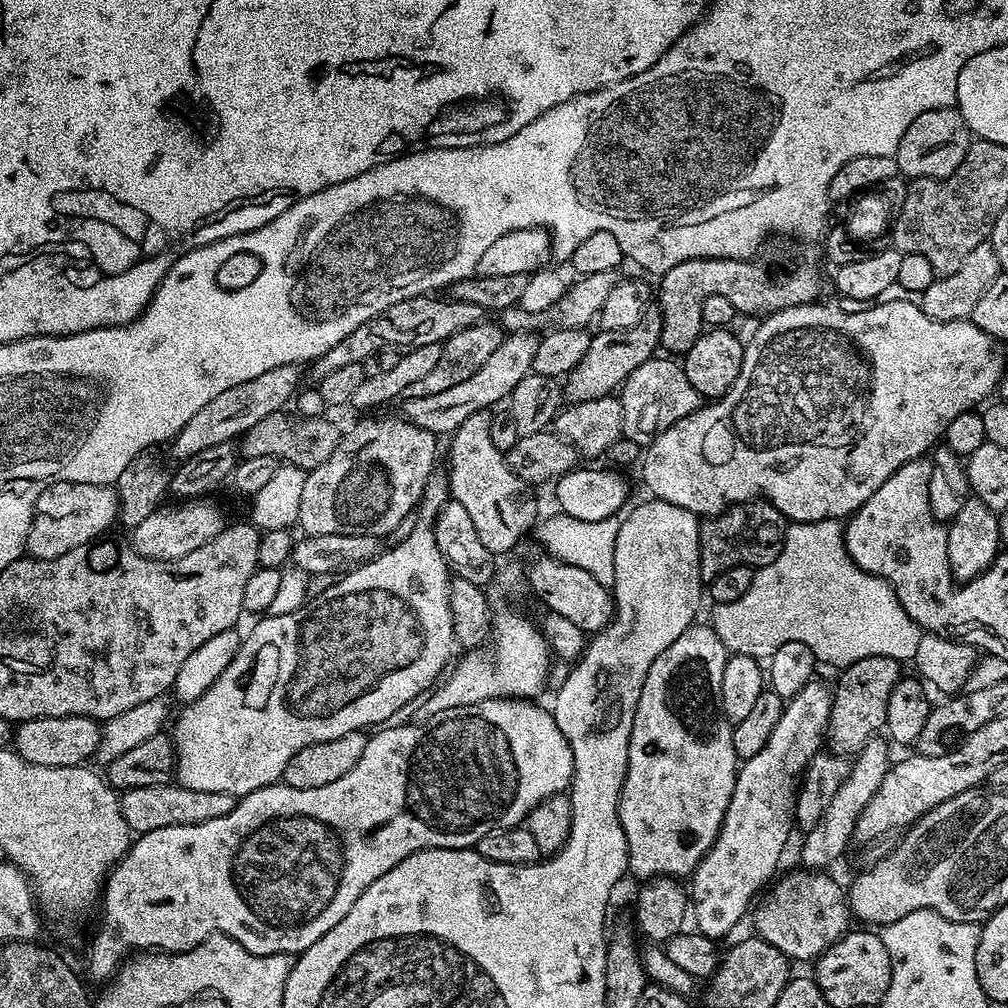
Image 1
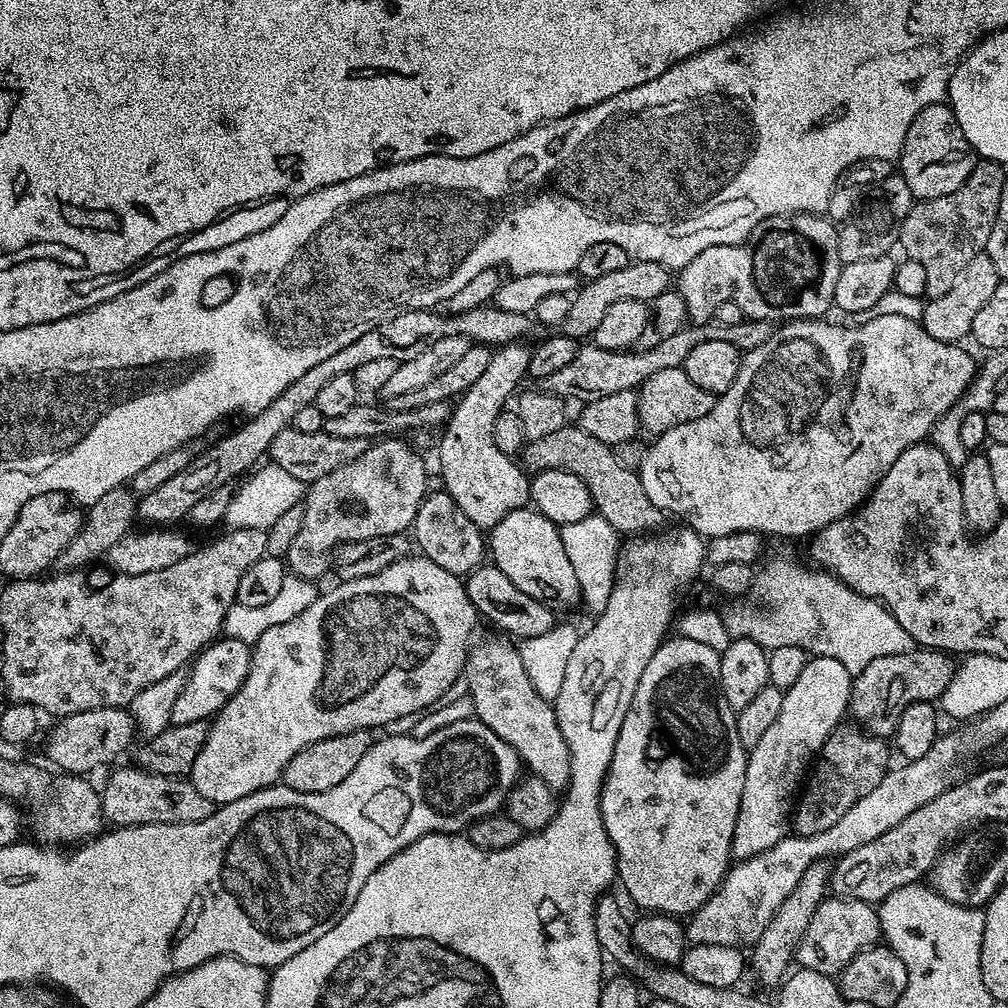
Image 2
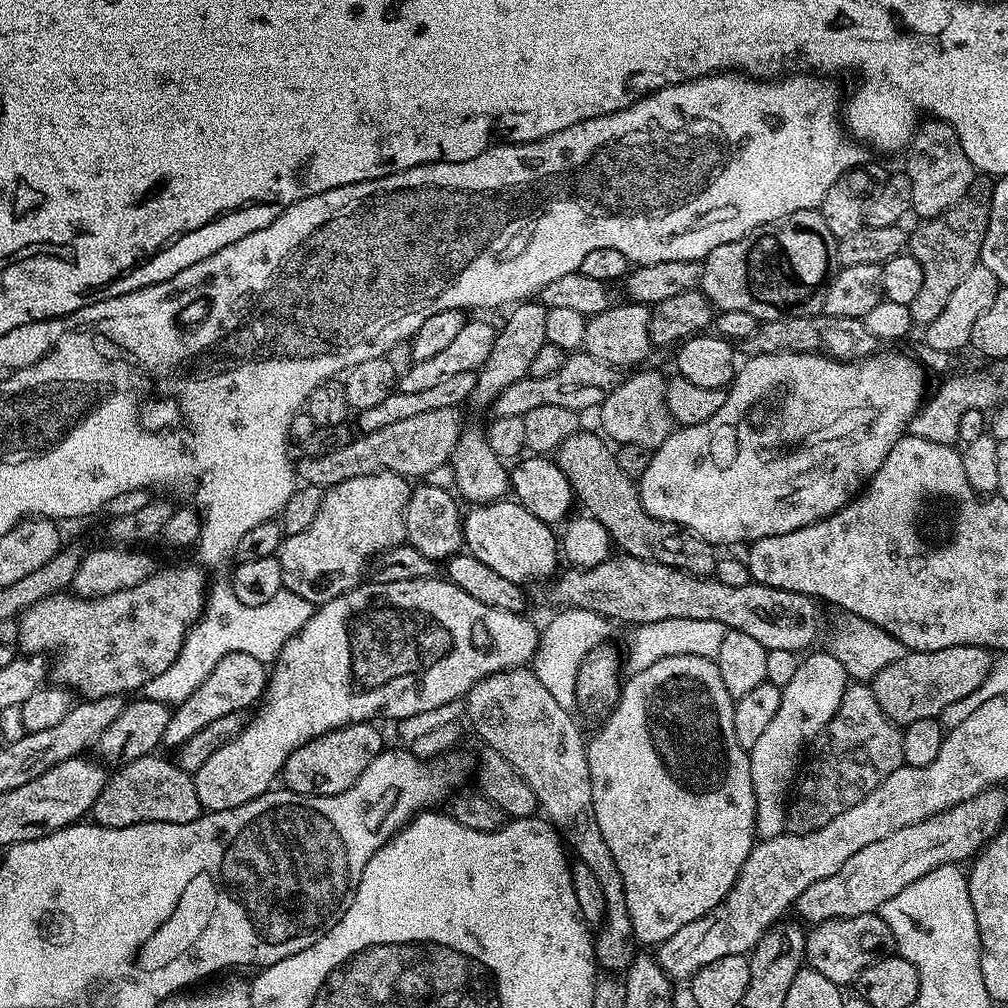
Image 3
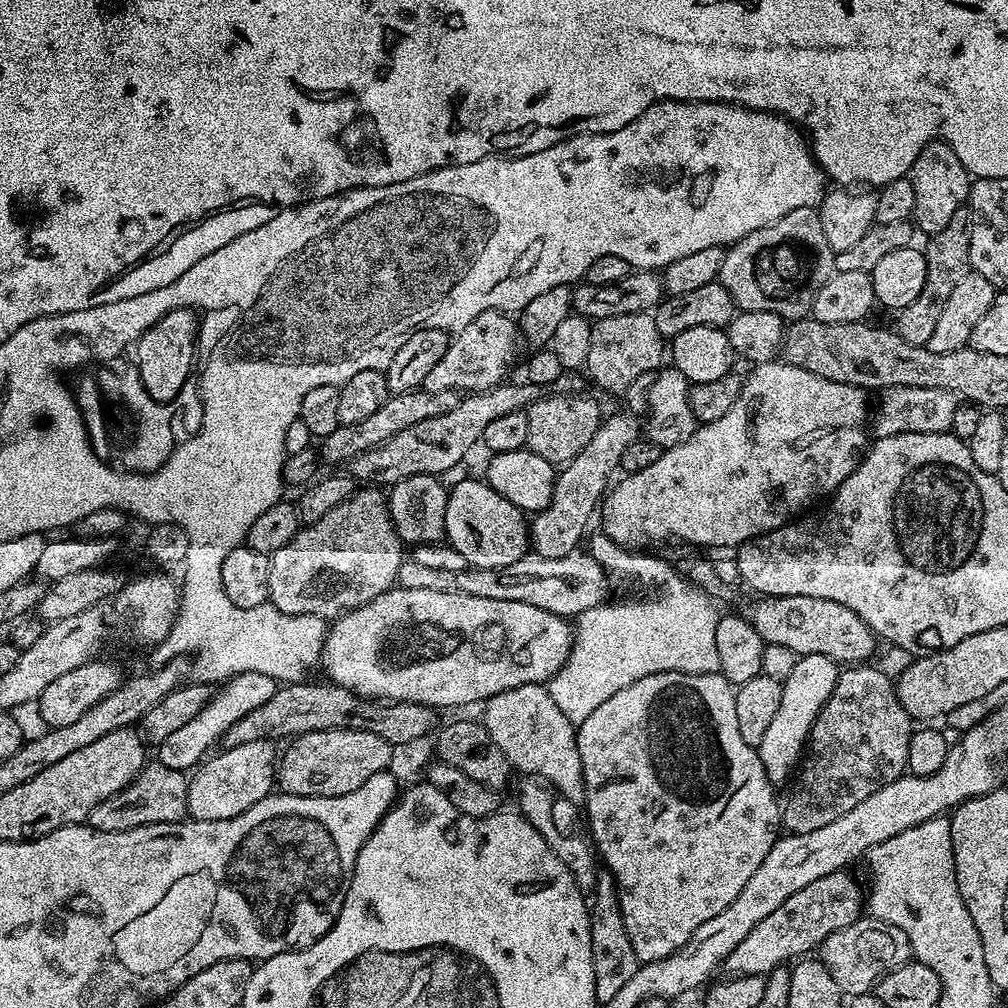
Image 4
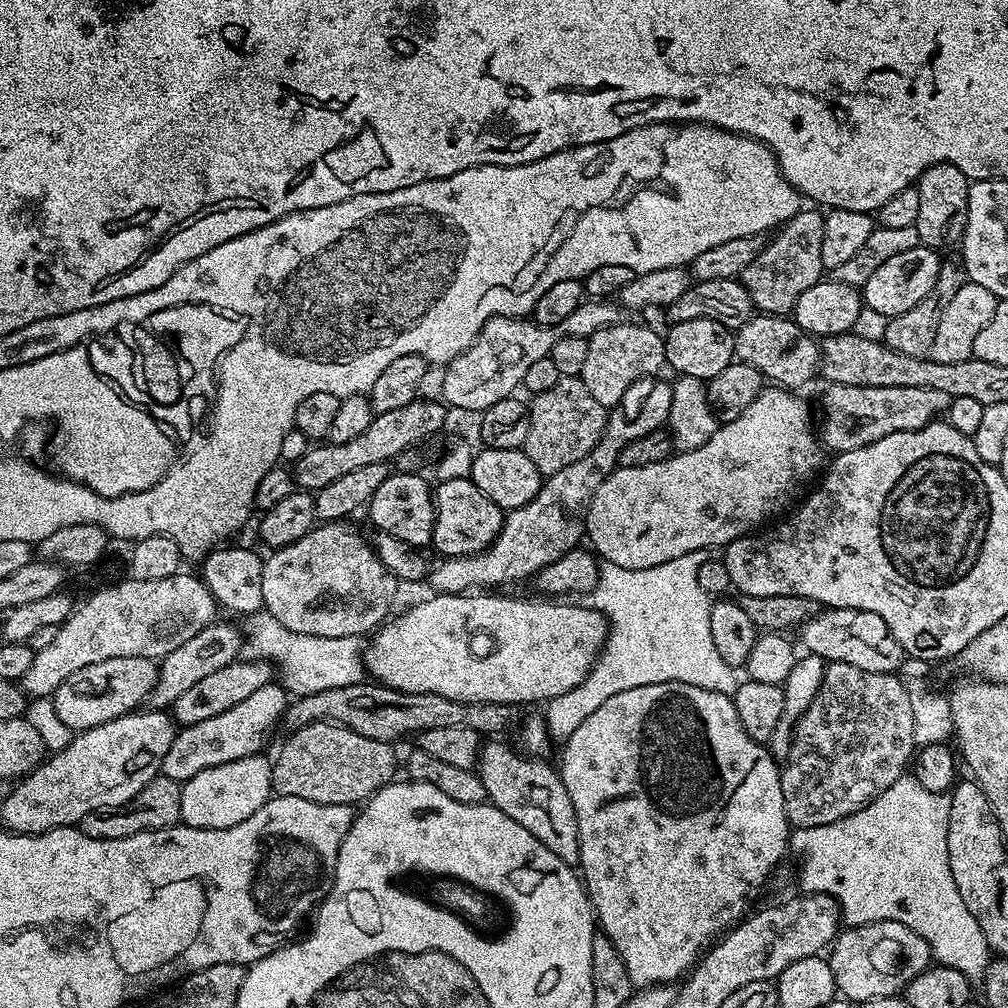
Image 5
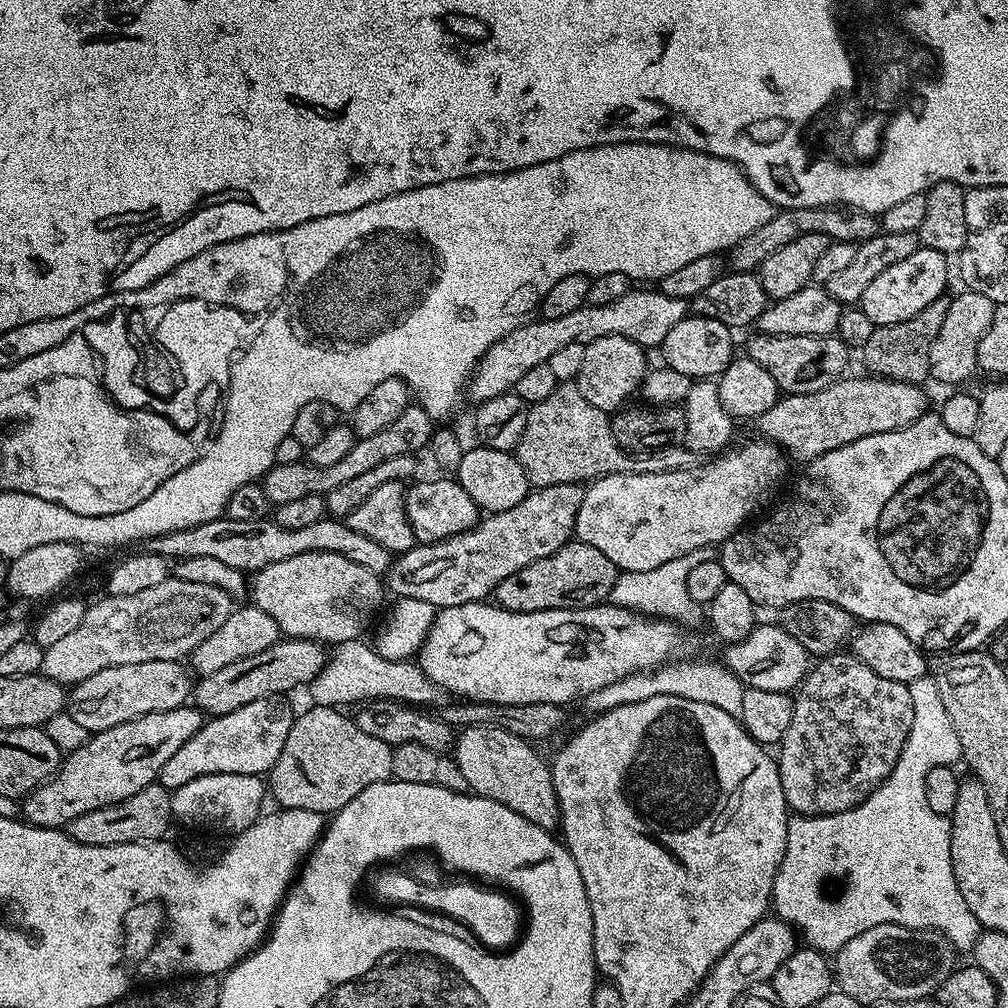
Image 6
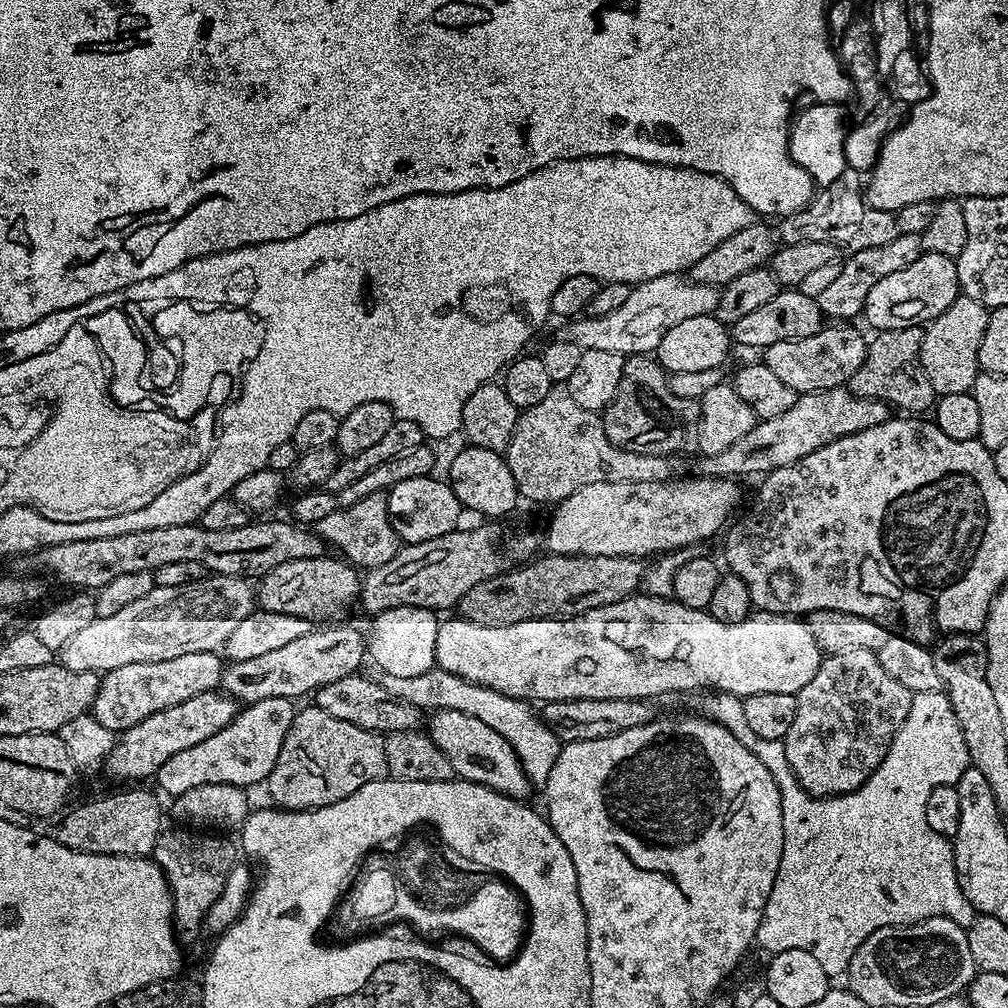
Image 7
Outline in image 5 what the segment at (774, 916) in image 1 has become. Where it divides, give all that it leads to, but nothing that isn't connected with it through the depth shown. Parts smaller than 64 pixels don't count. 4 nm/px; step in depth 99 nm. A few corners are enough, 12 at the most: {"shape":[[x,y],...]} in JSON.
{"shape":[[889,920],[845,927],[826,959],[849,1002],[903,993],[933,963]]}

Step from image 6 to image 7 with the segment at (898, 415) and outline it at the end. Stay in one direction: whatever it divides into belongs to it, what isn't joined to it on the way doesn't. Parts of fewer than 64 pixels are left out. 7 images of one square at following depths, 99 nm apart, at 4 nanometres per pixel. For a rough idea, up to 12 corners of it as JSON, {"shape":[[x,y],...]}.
{"shape":[[847,386],[797,395],[699,471],[767,474],[888,419]]}

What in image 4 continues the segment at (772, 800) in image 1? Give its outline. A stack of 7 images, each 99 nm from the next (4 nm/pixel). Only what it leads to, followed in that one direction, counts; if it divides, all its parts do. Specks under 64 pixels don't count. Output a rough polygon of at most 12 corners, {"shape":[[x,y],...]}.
{"shape":[[799,657],[758,749],[780,786],[799,765],[841,669]]}

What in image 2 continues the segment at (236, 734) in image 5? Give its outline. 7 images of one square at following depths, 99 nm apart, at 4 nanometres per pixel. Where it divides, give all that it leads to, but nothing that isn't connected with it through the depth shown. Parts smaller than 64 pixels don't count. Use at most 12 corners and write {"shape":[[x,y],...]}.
{"shape":[[213,640],[187,669],[172,723],[211,721],[246,682],[252,648]]}

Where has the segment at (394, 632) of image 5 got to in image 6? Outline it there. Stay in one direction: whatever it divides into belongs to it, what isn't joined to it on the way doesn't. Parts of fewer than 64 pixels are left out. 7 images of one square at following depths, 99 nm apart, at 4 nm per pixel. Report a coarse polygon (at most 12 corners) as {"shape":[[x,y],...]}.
{"shape":[[611,602],[437,611],[420,669],[477,704],[565,706],[691,657]]}

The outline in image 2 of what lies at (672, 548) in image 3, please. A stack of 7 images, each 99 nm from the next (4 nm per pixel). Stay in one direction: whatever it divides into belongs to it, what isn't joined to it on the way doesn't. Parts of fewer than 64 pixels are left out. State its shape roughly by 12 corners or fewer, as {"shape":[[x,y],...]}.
{"shape":[[565,424],[529,441],[530,474],[582,478],[621,537],[652,534],[666,514],[611,445]]}

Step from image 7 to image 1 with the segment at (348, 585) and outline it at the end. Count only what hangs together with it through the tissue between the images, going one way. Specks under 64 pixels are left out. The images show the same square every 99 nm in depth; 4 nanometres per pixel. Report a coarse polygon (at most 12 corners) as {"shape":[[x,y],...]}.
{"shape":[[403,415],[345,431],[305,475],[305,537],[384,538],[413,515],[438,437]]}

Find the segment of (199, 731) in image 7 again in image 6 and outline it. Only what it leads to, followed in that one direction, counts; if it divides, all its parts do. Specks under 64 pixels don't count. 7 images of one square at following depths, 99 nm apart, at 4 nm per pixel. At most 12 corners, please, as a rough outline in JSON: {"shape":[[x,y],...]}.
{"shape":[[185,706],[91,733],[23,797],[63,829],[159,777],[205,719]]}

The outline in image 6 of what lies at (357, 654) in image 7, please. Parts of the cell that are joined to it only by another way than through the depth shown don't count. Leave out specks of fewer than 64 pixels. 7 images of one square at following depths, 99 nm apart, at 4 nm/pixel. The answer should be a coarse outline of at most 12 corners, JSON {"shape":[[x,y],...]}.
{"shape":[[282,638],[195,681],[205,717],[311,685],[319,640]]}

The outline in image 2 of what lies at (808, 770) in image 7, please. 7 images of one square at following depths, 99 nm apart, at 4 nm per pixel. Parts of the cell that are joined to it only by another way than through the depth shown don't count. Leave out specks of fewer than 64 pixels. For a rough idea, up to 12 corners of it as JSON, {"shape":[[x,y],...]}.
{"shape":[[852,722],[829,734],[790,817],[830,830],[890,770],[887,743]]}

